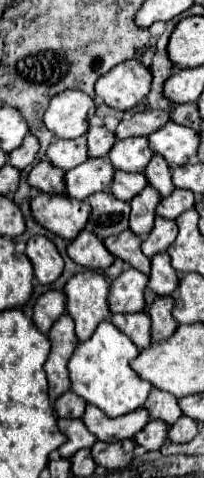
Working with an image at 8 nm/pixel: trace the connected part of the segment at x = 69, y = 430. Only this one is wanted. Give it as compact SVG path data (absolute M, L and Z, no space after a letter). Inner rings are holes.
M57 419L59 431L67 437L67 441L57 449L63 459L69 459L75 451L83 447L91 447L97 439L87 431L87 427L81 423L81 419Z

